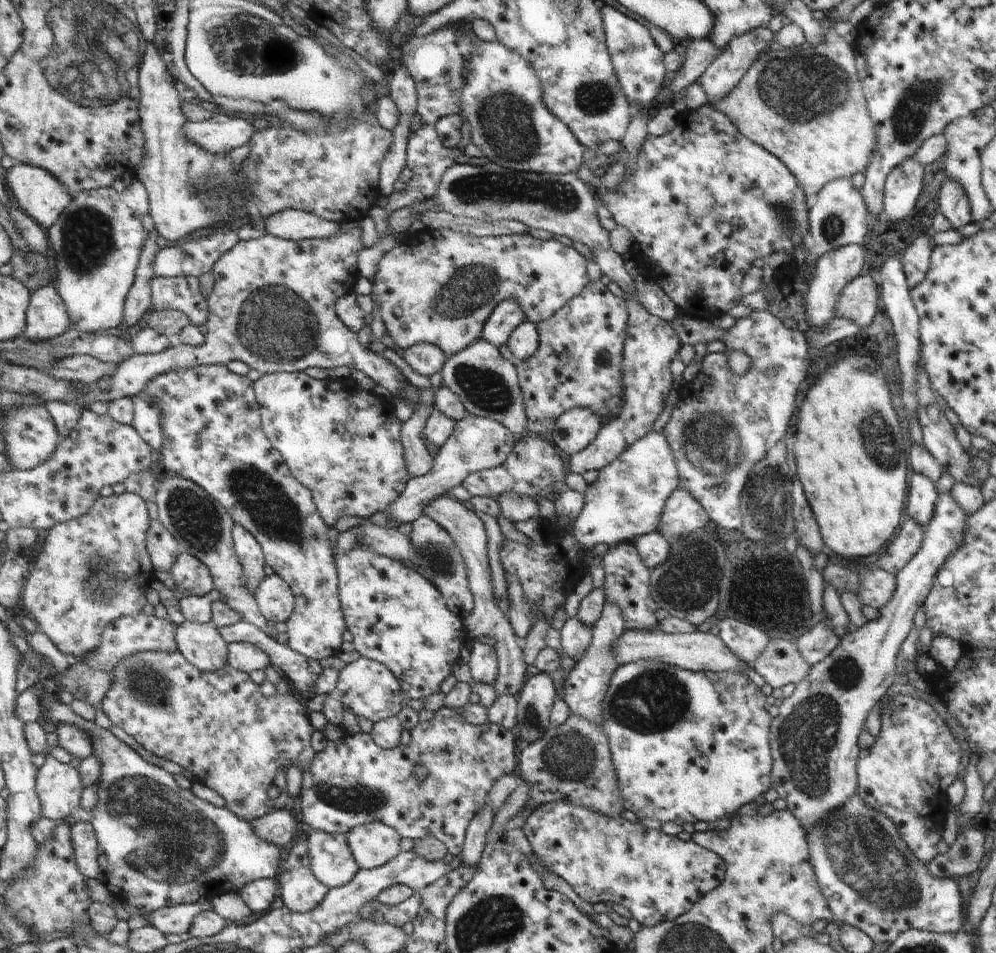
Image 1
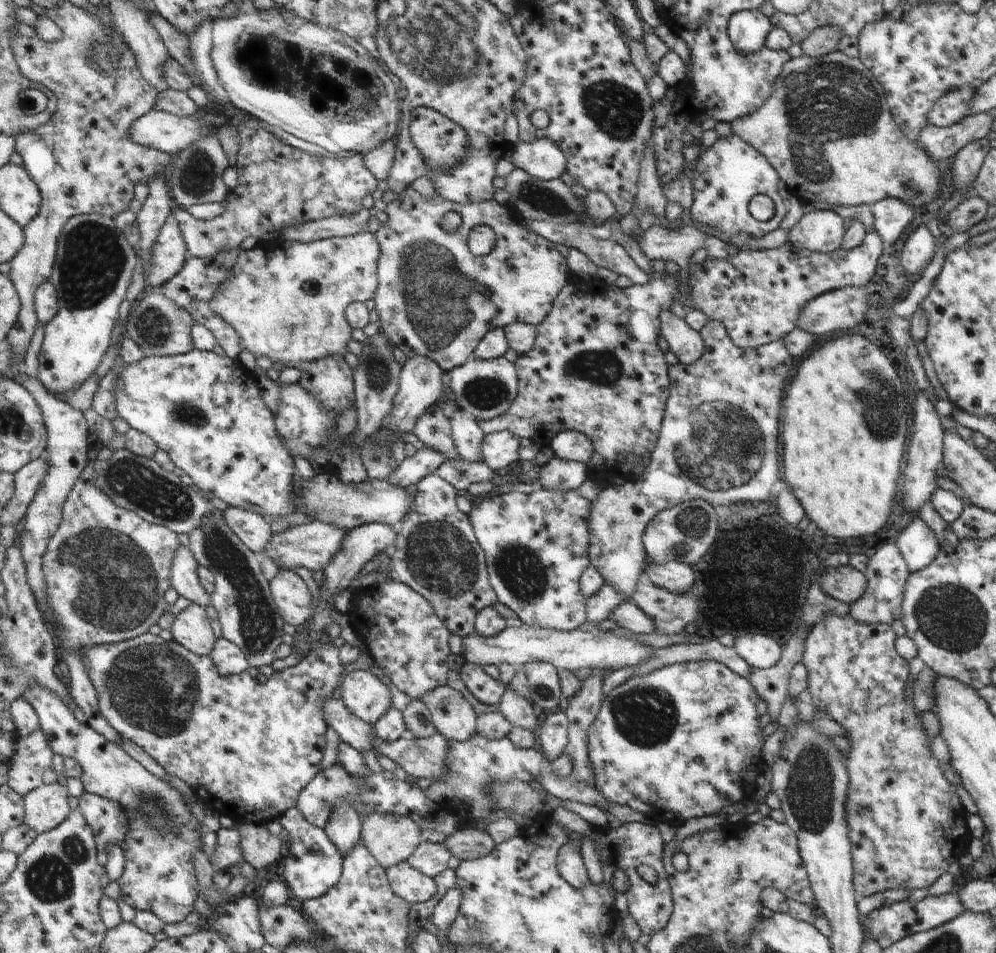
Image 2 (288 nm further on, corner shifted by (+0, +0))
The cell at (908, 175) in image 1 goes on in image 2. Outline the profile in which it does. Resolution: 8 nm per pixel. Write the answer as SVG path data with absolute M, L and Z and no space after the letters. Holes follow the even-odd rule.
M881 198L871 206L873 226L885 244L893 244L905 234L905 228L915 216L915 206L897 198Z

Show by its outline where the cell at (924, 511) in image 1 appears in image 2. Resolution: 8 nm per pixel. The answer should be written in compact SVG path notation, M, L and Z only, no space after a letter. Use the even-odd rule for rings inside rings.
M913 512L911 522L901 530L895 544L909 568L909 574L925 568L939 550L939 542L933 530L919 518L919 512Z

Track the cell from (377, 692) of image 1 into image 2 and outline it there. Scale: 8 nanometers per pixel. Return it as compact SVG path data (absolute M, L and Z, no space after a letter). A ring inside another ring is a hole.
M353 670L341 684L341 698L357 718L375 726L389 710L393 710L391 690L377 672Z

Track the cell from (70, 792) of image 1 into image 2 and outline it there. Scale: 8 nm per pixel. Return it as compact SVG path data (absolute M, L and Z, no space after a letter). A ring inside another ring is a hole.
M61 782L41 784L39 788L31 790L25 796L27 804L25 824L31 826L37 832L37 836L65 824L71 816L69 798L71 794L67 790L67 784Z

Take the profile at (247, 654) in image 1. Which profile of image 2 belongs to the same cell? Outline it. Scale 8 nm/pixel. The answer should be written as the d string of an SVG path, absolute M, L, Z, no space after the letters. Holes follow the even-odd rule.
M225 638L217 642L217 648L213 650L211 658L217 664L217 670L221 670L221 674L231 674L231 676L245 674L253 666L253 662L249 662L249 654L245 654L241 646Z

